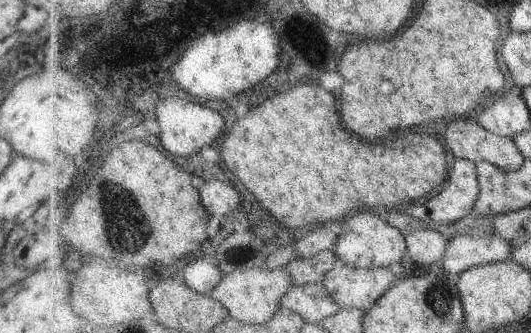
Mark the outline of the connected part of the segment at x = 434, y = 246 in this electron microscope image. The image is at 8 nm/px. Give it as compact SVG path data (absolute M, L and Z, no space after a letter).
M426 225L423 229L407 236L409 250L407 251L407 263L429 267L432 263L440 263L445 259L449 241L452 239L446 234Z

